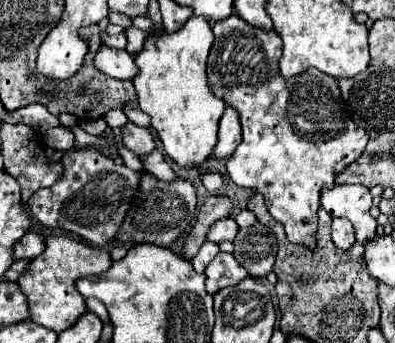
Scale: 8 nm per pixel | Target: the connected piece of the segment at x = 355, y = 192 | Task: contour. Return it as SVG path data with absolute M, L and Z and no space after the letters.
M334 185L332 189L324 189L320 203L330 217L344 217L352 221L356 241L366 243L376 237L378 224L370 215L373 197L364 185Z

